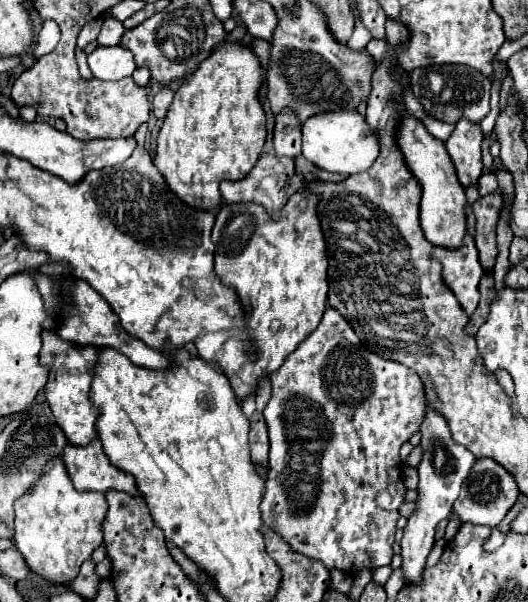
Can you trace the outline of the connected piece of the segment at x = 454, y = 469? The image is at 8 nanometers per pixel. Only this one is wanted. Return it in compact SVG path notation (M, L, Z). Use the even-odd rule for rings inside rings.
M426 402L426 414L420 426L420 448L422 448L422 460L418 464L418 498L416 498L416 510L408 518L408 524L404 526L404 536L402 536L402 572L406 576L406 584L416 584L422 578L422 570L426 564L426 558L434 546L434 530L442 518L448 518L452 512L452 504L458 498L460 486L464 478L468 476L474 456L460 444L452 440L450 428L446 426L446 418L438 414L430 404Z

